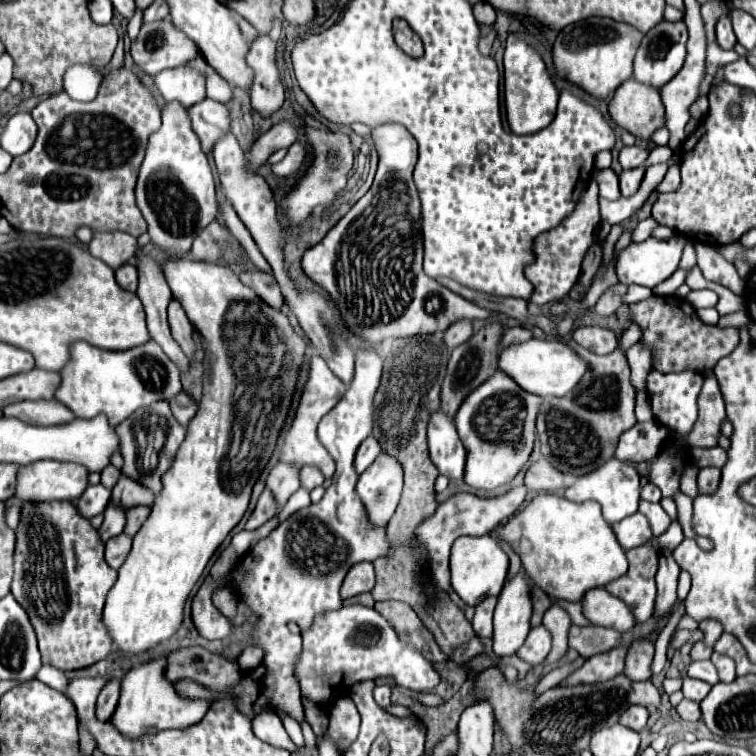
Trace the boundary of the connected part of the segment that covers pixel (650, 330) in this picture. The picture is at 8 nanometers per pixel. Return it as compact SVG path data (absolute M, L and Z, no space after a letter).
M651 296L647 300L629 304L629 314L633 324L641 328L641 344L653 354L653 370L657 372L683 372L711 370L723 356L731 354L739 344L737 328L719 328L703 324L695 308L679 296Z

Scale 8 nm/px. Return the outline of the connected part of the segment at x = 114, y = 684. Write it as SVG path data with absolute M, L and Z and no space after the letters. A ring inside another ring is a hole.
M109 680L105 688L101 690L97 698L97 718L99 720L109 720L115 712L117 700L119 700L119 690L121 690L121 680Z

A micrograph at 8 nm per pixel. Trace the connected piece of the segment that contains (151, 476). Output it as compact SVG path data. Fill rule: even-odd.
M157 400L149 406L139 408L137 412L133 412L133 416L129 416L121 424L117 424L115 430L121 438L121 454L125 458L125 464L123 464L121 472L131 476L133 480L139 480L141 484L149 486L155 494L159 494L161 492L161 476L169 470L179 444L185 440L185 428L173 418L169 402L167 400ZM141 430L149 432L145 446L139 444L137 434L135 434L135 432L141 432ZM141 448L145 448L145 450L141 450Z

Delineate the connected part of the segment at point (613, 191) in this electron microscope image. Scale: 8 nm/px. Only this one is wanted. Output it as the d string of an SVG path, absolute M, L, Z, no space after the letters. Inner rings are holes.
M595 168L593 176L599 184L599 196L603 196L607 200L617 200L621 196L619 194L619 178L611 168L605 168L605 170Z

